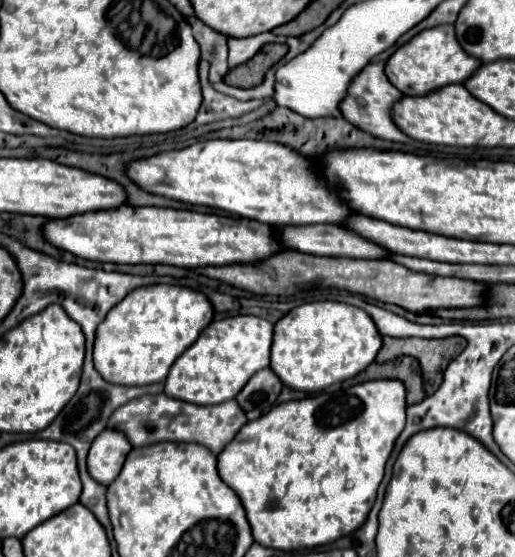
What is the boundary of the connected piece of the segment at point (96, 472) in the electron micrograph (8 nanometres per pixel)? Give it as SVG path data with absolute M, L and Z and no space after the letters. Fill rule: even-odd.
M104 429L104 433L96 437L88 453L90 475L102 481L102 485L110 485L118 477L130 449L132 445L124 437L124 433L116 429Z

